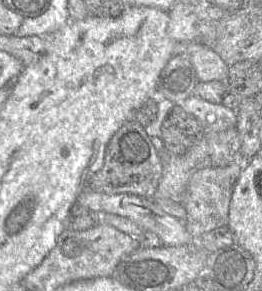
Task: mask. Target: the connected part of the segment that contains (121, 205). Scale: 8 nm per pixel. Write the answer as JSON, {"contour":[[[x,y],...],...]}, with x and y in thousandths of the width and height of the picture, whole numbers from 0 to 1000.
{"contour":[[[328,636],[328,649],[305,667],[294,701],[363,732],[420,732],[473,742],[515,763],[550,794],[592,801],[618,825],[622,845],[695,845],[744,828],[698,759],[626,729],[580,684],[546,674],[492,663],[405,667],[363,660]]]}

